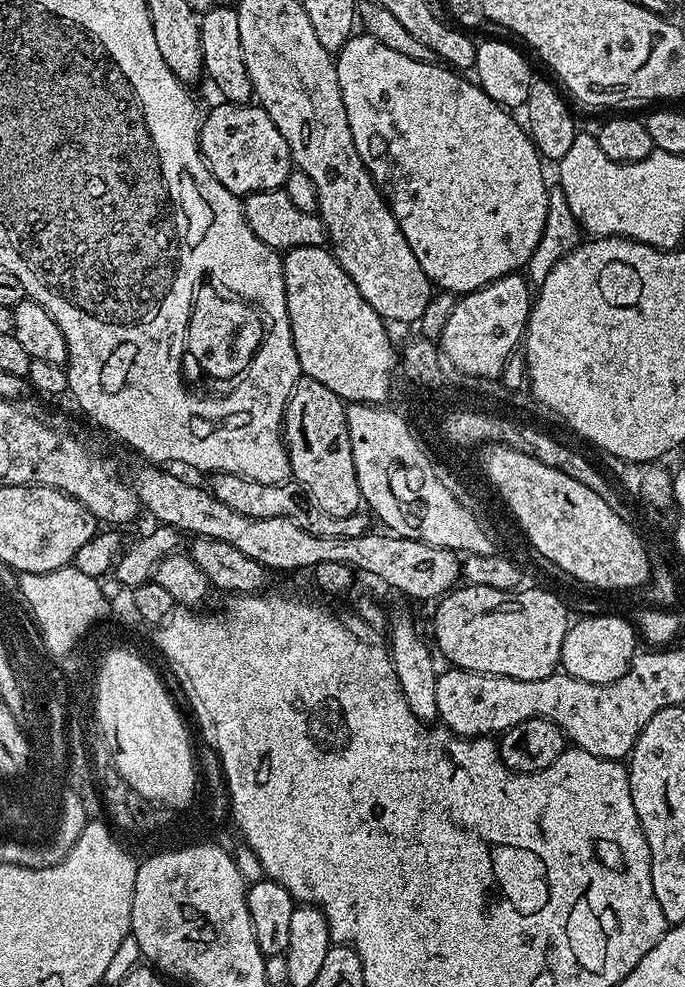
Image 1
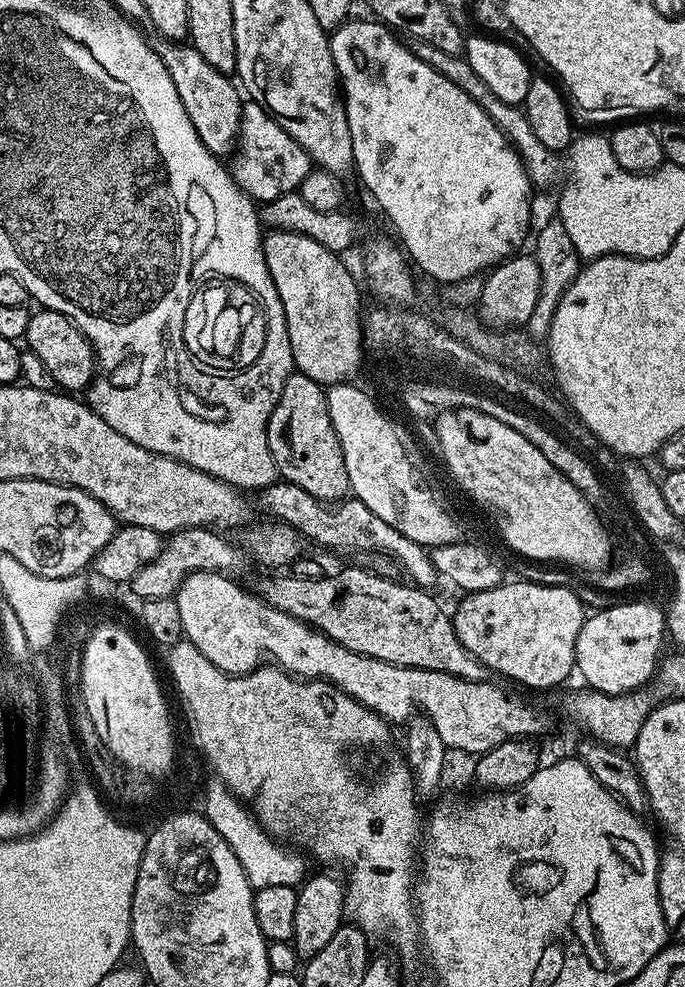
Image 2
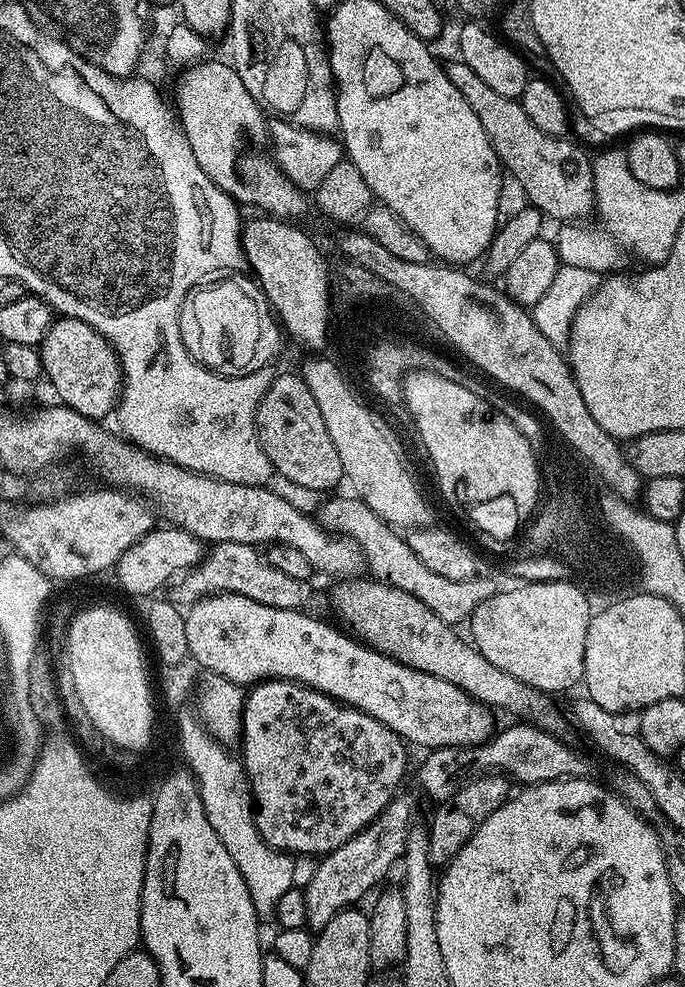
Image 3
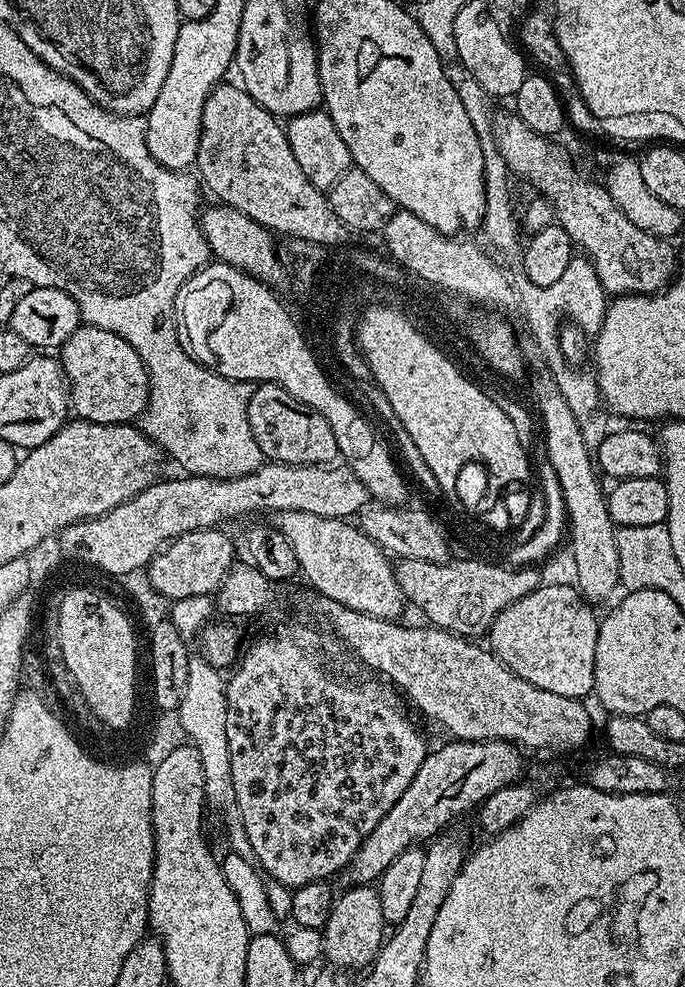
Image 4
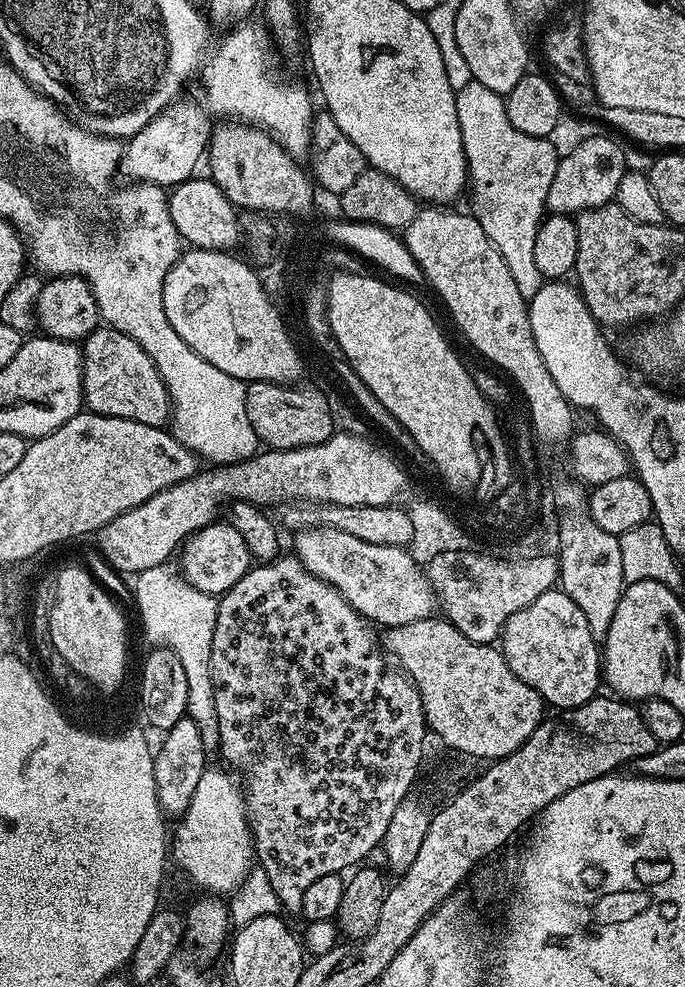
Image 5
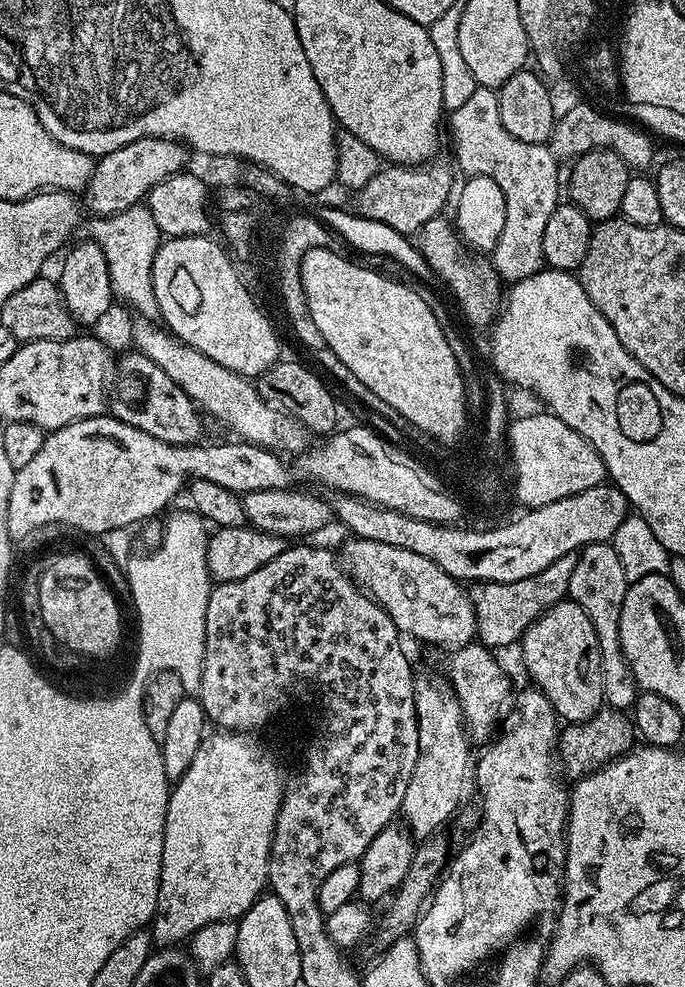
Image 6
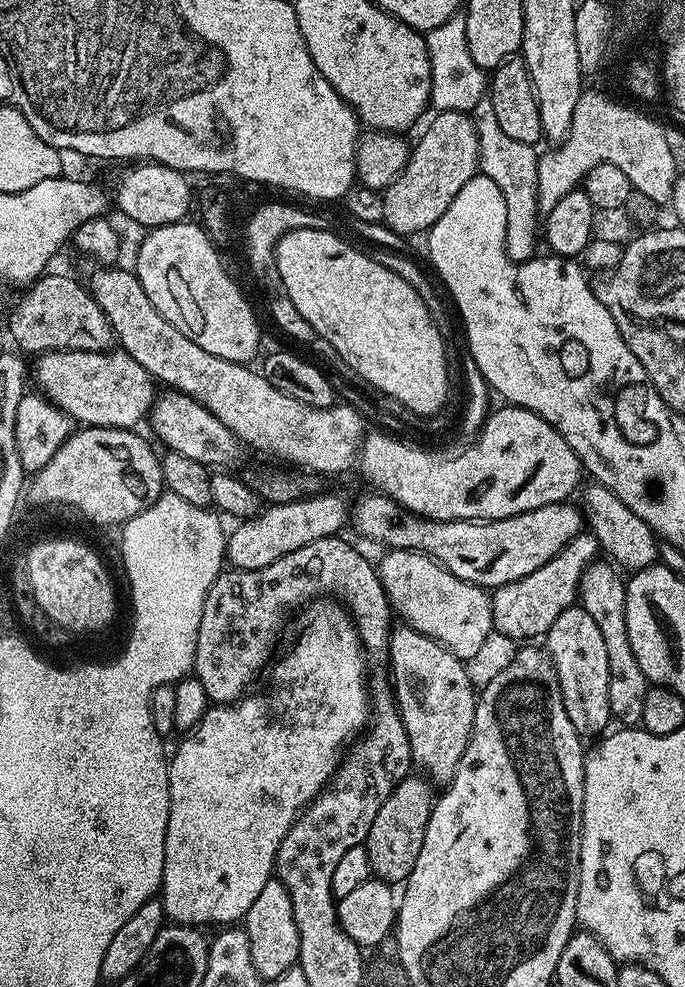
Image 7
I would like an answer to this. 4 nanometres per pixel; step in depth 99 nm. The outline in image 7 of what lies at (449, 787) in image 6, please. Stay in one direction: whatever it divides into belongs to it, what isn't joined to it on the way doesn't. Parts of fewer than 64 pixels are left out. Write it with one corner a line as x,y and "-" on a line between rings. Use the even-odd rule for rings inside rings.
401,623
393,627
391,642
388,644
388,659
392,666
392,689
396,706
406,726
407,737
410,738
413,761
423,766
425,775
440,786
447,785
457,770
457,764
465,753
469,736
473,730
476,701
476,686
466,670
467,665
460,657
449,651
445,644
422,634
417,628

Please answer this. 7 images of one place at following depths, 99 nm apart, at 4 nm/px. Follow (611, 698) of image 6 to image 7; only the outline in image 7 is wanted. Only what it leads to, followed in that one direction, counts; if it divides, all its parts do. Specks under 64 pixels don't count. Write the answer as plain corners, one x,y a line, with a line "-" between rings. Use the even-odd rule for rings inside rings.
600,558
597,559
596,563
591,564
590,567
584,572
584,577
580,583
580,595
578,597
579,607
586,610
586,614
590,614
590,618
594,618
594,622
598,622
598,630
602,630
602,638
606,641
606,656
610,658
610,710
612,711
613,717
617,721
621,720
619,723
624,726
636,726
640,724
640,719
642,718
642,709
644,709
646,703
646,694
650,687
646,674
642,672
642,666
638,664
638,658
634,656
634,646
630,644
630,634
627,630
626,624
626,590
628,589
625,577
622,575
621,569
617,567
615,563
609,562
607,559

